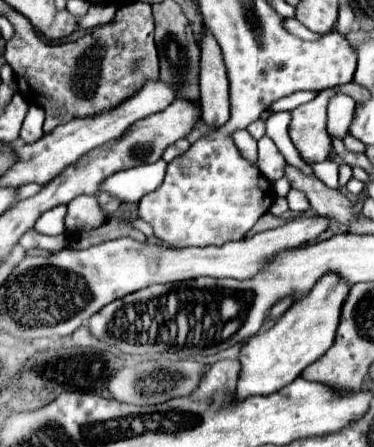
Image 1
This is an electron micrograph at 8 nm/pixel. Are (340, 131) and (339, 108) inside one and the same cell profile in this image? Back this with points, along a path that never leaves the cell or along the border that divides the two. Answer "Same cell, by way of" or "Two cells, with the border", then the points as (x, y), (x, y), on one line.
Same cell, by way of (335, 120)

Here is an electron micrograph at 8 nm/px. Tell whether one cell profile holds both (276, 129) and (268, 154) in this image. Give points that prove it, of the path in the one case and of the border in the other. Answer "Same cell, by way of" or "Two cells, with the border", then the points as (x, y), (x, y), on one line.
Two cells, with the border (266, 135), (273, 140), (279, 152), (285, 158), (286, 163)

